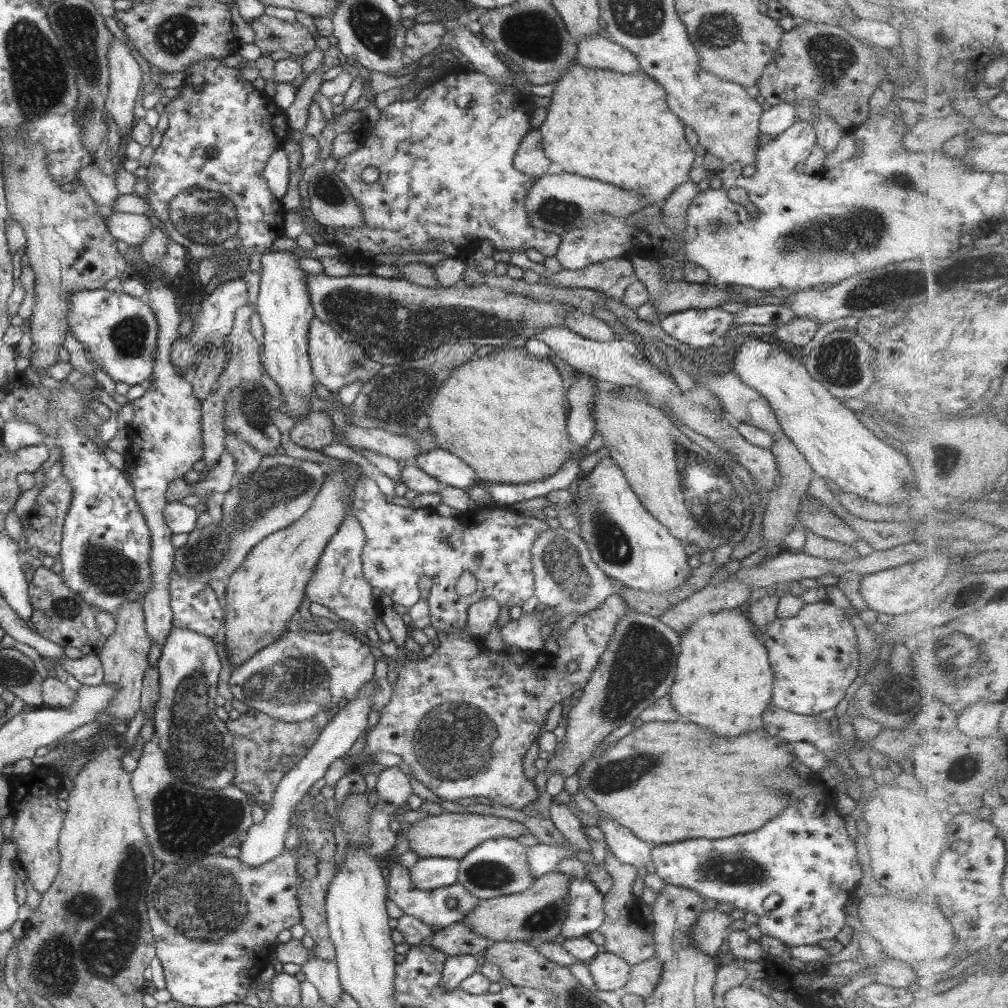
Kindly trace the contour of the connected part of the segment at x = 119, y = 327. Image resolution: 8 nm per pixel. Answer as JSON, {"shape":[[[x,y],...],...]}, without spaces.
{"shape":[[[105,289],[76,291],[68,294],[68,326],[72,336],[85,347],[92,361],[116,383],[136,386],[152,377],[157,352],[158,321],[145,299],[134,298],[120,289],[113,292]]]}

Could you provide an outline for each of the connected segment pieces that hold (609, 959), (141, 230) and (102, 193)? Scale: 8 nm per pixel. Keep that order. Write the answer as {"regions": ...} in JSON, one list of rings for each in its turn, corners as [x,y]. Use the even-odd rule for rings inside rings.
{"regions":[[[[600,951],[589,962],[590,973],[599,990],[623,990],[628,982],[631,966],[616,954]]],[[[126,212],[114,213],[106,218],[108,231],[114,239],[123,241],[131,249],[140,246],[153,232],[152,222],[146,215],[128,214]]],[[[95,162],[82,166],[76,174],[77,182],[88,191],[88,195],[99,206],[111,207],[116,203],[119,192],[116,186],[115,175],[112,171],[103,171]]]]}

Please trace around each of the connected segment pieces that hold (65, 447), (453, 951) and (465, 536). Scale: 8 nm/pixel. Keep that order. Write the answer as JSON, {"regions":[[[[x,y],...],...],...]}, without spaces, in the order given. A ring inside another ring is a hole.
{"regions":[[[[62,381],[62,387],[50,389],[53,398],[48,398],[48,412],[46,415],[56,417],[58,421],[58,436],[46,434],[40,426],[30,424],[28,420],[22,418],[12,418],[5,422],[2,429],[3,444],[14,454],[16,450],[26,448],[36,448],[40,443],[48,445],[50,450],[59,448],[62,452],[61,474],[69,480],[72,486],[72,502],[68,508],[63,524],[63,537],[59,552],[60,562],[62,562],[62,572],[60,578],[64,578],[64,584],[80,594],[80,598],[90,604],[96,611],[106,610],[114,615],[114,612],[124,604],[124,602],[134,602],[146,596],[146,592],[152,586],[152,569],[150,569],[150,529],[146,524],[144,515],[140,513],[140,507],[135,501],[135,491],[131,485],[130,478],[125,473],[116,469],[100,452],[98,445],[92,440],[88,440],[82,432],[78,421],[86,419],[83,408],[90,407],[88,395],[84,398],[82,392],[78,392],[72,384]]],[[[454,923],[444,927],[434,936],[430,935],[423,944],[432,946],[448,956],[460,956],[462,954],[475,955],[486,950],[492,942],[476,932],[472,932],[466,924]]],[[[363,475],[354,482],[352,502],[353,508],[351,512],[354,513],[356,518],[358,518],[360,521],[360,525],[362,525],[365,534],[365,544],[361,556],[363,562],[363,574],[366,578],[366,582],[368,582],[370,586],[377,588],[380,592],[380,596],[385,601],[388,601],[391,604],[400,604],[400,606],[405,606],[405,608],[409,610],[411,605],[419,600],[418,582],[423,578],[428,578],[432,582],[432,585],[430,586],[431,591],[427,599],[432,628],[434,628],[437,633],[454,634],[454,632],[463,630],[464,626],[467,626],[468,608],[470,608],[474,602],[480,602],[480,600],[484,600],[484,598],[496,598],[500,606],[506,606],[506,608],[510,609],[511,606],[522,606],[522,604],[524,604],[528,598],[532,598],[532,596],[535,595],[535,580],[534,573],[532,572],[532,561],[530,561],[530,548],[532,548],[534,540],[536,540],[536,538],[538,538],[538,536],[540,536],[544,530],[548,530],[548,528],[551,526],[549,521],[543,521],[526,514],[515,514],[504,507],[492,507],[491,509],[484,508],[483,511],[478,512],[477,516],[470,518],[470,522],[466,522],[466,524],[464,524],[464,522],[459,522],[457,518],[441,516],[436,512],[434,507],[403,507],[401,505],[388,502],[386,497],[387,496],[385,496],[377,486],[376,477],[366,477]],[[464,572],[470,572],[470,574],[474,574],[477,580],[476,590],[474,590],[474,592],[472,592],[472,594],[466,598],[464,596],[460,596],[460,594],[456,592],[455,588],[458,578],[460,578]]]]}

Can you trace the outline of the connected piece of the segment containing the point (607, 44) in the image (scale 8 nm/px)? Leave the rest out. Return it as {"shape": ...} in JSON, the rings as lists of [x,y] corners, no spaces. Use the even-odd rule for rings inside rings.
{"shape":[[[604,33],[588,35],[577,42],[577,63],[586,67],[596,67],[622,74],[634,73],[642,69],[634,54],[619,44],[612,42]]]}

